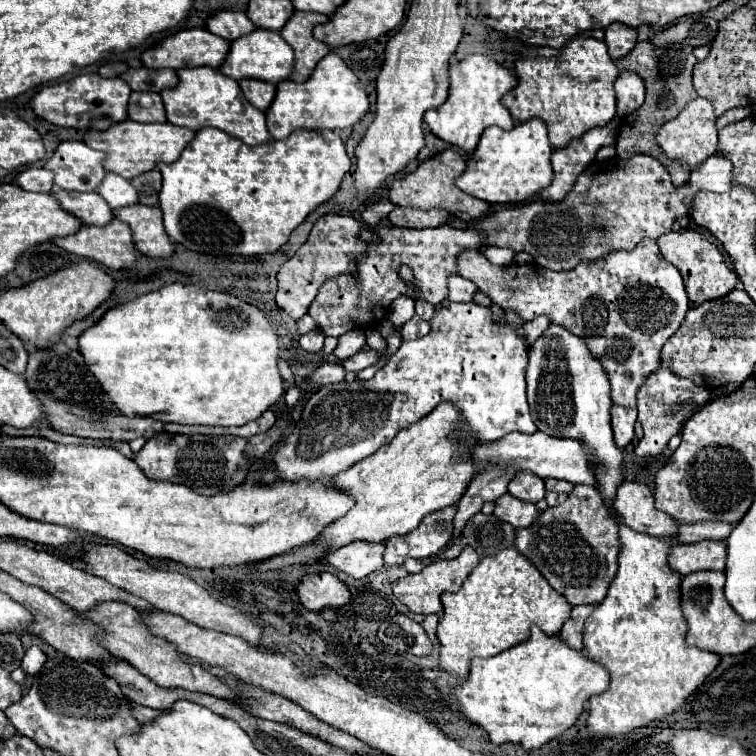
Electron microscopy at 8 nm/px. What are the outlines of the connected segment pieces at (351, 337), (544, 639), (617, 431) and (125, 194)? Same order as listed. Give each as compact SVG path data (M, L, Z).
M350 330L350 332L346 332L346 334L340 336L340 342L338 342L338 348L334 350L334 356L338 360L346 360L352 354L356 354L358 350L362 350L364 344L366 344L364 332L362 330Z
M532 626L532 634L526 642L512 646L492 658L474 658L466 682L452 686L460 716L482 726L494 744L520 744L526 750L540 748L552 738L568 730L584 710L584 702L608 688L610 674L598 662L590 660L584 652L568 648L558 636L546 636L538 626Z
M612 406L612 430L614 442L618 448L624 448L634 438L634 424L636 424L636 410Z
M110 172L106 174L98 192L108 202L108 206L112 206L112 210L132 206L132 204L138 202L136 188L130 184L130 180L124 180L124 178L120 178L116 174L110 174Z

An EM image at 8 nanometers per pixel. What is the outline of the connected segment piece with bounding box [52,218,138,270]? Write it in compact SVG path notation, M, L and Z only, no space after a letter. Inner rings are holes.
M116 218L104 228L82 226L76 234L54 238L52 242L66 252L102 264L110 270L124 270L136 264L138 252L132 240L132 232L128 224Z

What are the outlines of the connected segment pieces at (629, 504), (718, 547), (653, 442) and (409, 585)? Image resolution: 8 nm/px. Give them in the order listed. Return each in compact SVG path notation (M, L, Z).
M624 482L614 496L614 510L636 532L648 532L674 540L678 522L654 506L654 494L646 484Z
M698 542L698 544L672 544L668 564L680 576L698 570L724 570L726 542Z
M662 364L658 370L654 370L638 390L638 422L642 424L644 438L636 446L636 454L658 456L666 448L668 440L682 430L684 422L692 414L696 414L702 406L706 406L710 398L712 398L710 390L696 388L688 378L680 378L678 374L672 374L668 366Z
M466 546L458 558L454 560L442 560L442 562L434 562L422 568L422 572L418 574L408 574L406 578L400 578L392 584L392 592L394 596L412 612L416 614L442 614L440 608L440 594L442 592L456 592L460 588L460 584L464 582L464 578L468 576L468 572L480 562L476 550L472 550L470 546Z

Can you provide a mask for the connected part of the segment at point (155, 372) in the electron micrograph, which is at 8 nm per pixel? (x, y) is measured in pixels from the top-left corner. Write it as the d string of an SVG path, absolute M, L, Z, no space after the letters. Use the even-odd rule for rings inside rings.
M170 284L170 286L164 286L156 292L138 296L130 302L124 302L124 304L108 310L98 324L94 324L92 328L88 328L86 332L80 334L78 346L80 346L80 352L82 352L88 368L92 370L92 374L102 384L108 398L120 408L120 412L124 412L130 418L132 416L152 416L160 422L174 422L174 424L244 426L246 422L260 418L266 410L270 410L274 404L278 404L278 400L284 396L284 380L282 380L280 370L278 370L280 338L274 330L274 324L268 320L268 316L260 308L256 308L256 306L252 306L252 304L248 304L236 296L210 292L210 290L204 290L200 286L192 286L192 284Z

